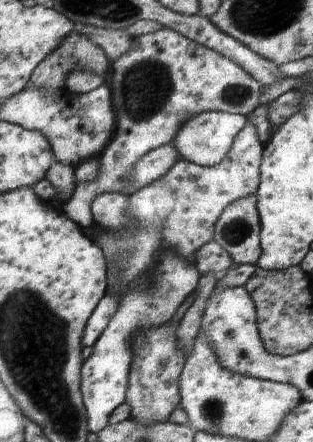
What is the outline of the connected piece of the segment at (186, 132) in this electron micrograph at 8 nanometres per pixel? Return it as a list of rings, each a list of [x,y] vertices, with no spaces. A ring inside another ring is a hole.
[[[202,111],[182,123],[172,142],[177,148],[179,158],[200,166],[212,166],[218,164],[227,155],[235,136],[243,129],[247,120],[246,116],[241,114]]]

